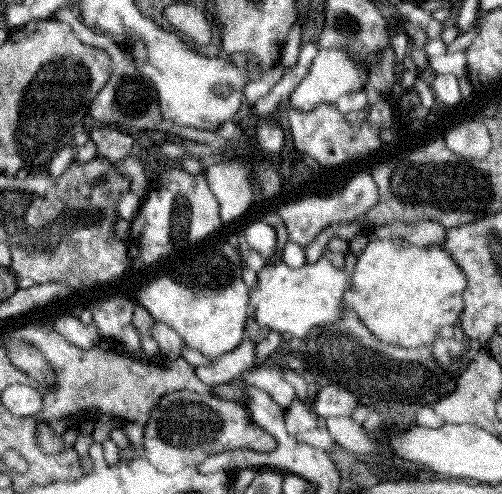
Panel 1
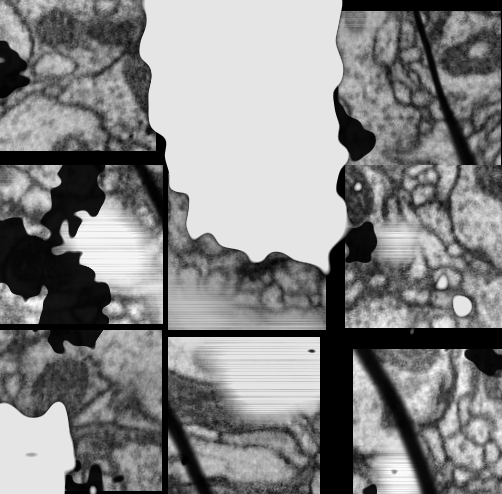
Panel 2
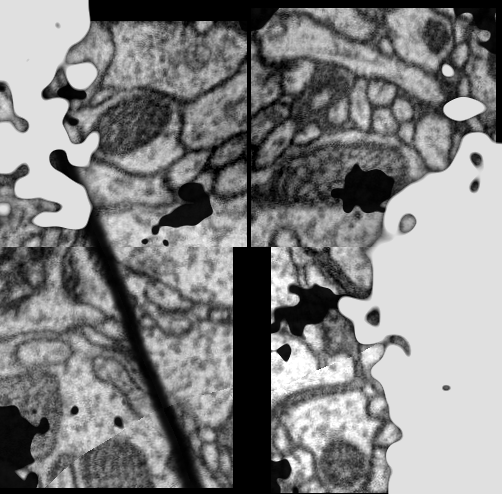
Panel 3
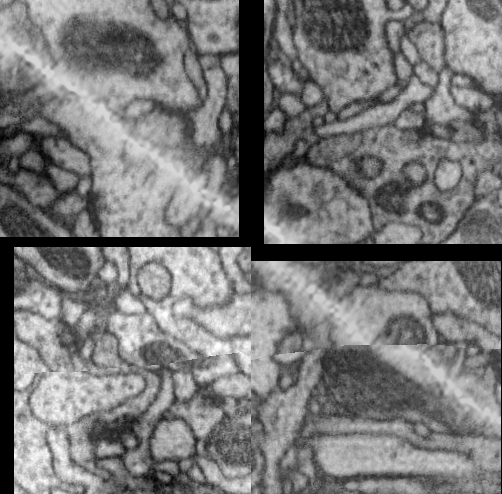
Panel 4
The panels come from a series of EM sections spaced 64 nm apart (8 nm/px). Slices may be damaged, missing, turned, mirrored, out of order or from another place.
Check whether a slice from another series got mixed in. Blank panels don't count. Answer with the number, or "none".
3

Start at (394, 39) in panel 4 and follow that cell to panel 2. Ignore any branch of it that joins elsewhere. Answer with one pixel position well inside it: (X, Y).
(392, 207)

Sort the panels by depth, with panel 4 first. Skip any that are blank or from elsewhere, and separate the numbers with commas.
4, 2, 1

